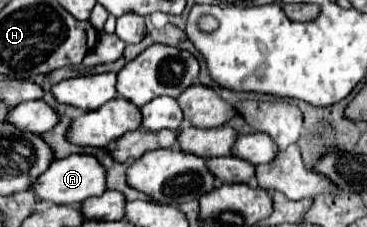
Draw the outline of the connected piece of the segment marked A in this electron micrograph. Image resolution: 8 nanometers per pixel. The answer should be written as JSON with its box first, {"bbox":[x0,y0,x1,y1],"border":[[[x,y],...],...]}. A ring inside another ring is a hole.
{"bbox":[32,155,106,205],"border":[[[70,155],[64,159],[56,159],[32,185],[36,195],[44,201],[56,203],[56,205],[82,205],[88,197],[100,195],[106,191],[106,169],[94,155]]]}

